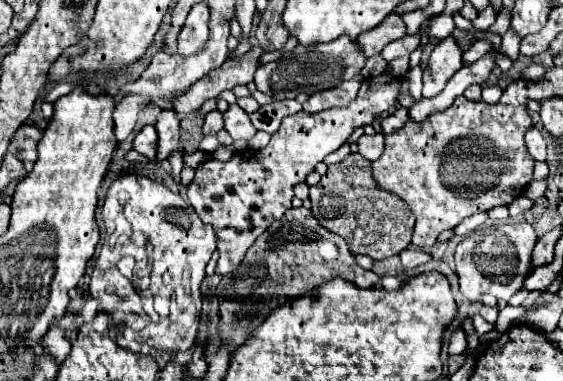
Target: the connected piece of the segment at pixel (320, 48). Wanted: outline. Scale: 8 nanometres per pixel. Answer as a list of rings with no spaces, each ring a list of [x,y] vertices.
[[[341,37],[333,43],[323,45],[297,45],[293,51],[281,53],[275,61],[263,63],[255,73],[257,89],[263,93],[269,93],[275,101],[279,99],[295,99],[299,93],[313,95],[321,89],[331,89],[341,81],[353,79],[365,65],[365,57],[361,55],[355,41]]]

